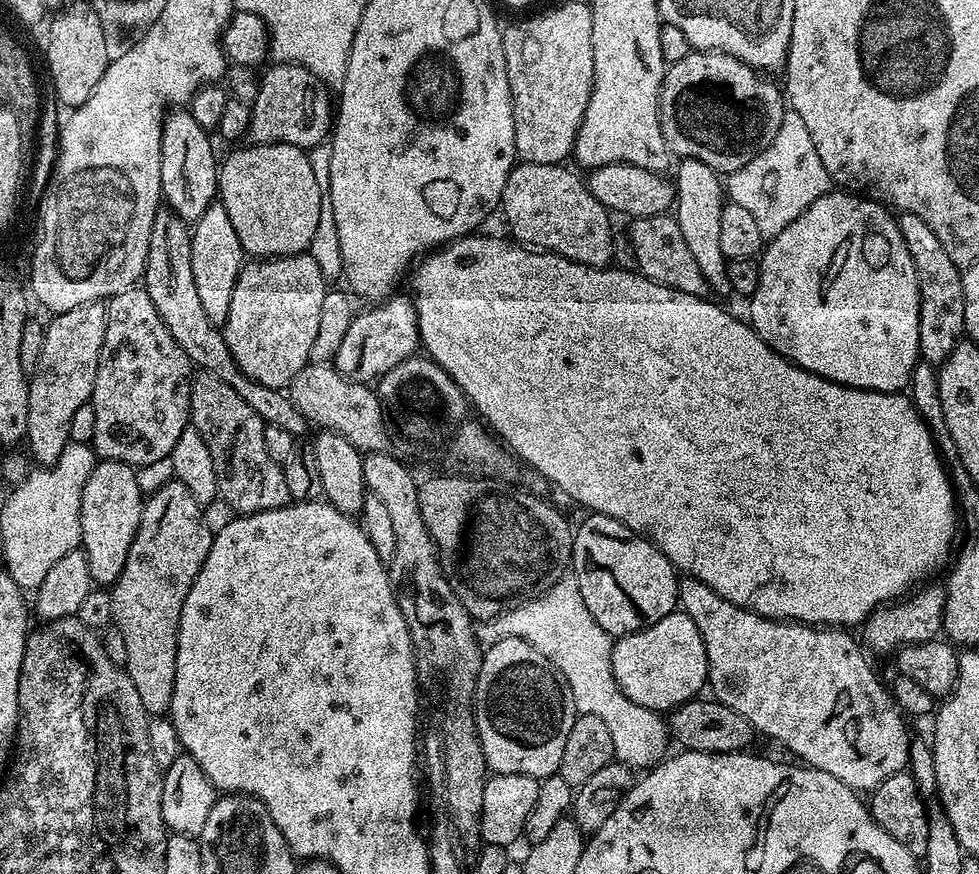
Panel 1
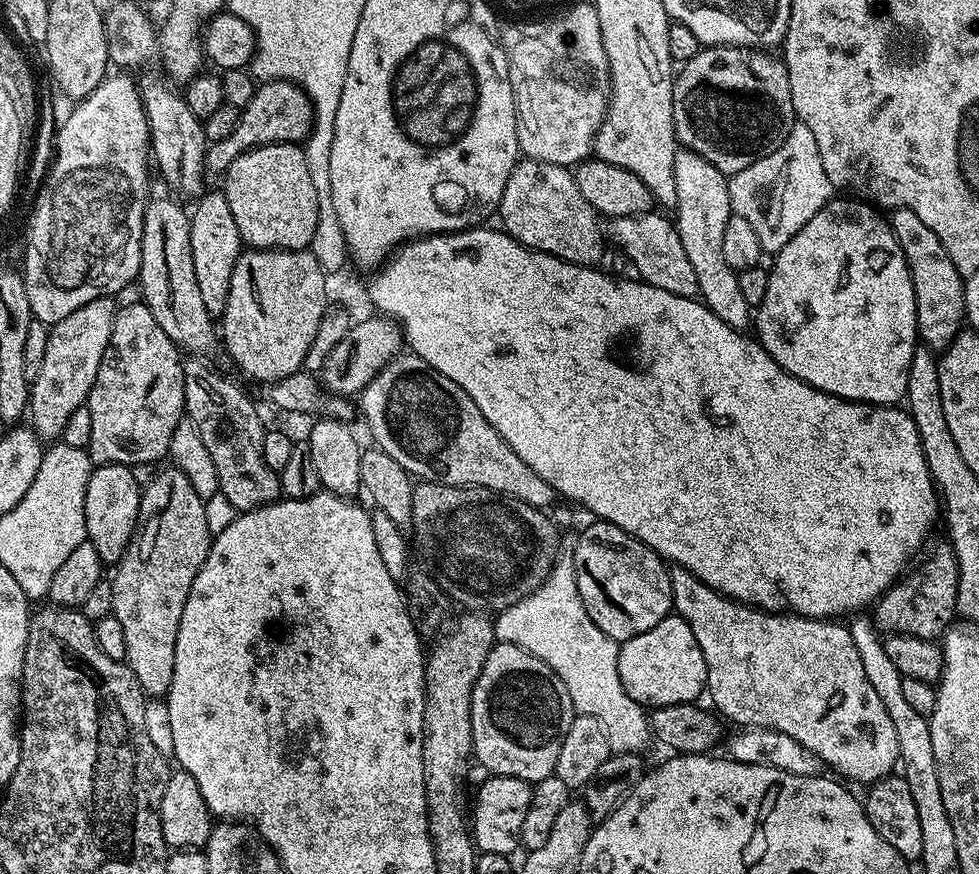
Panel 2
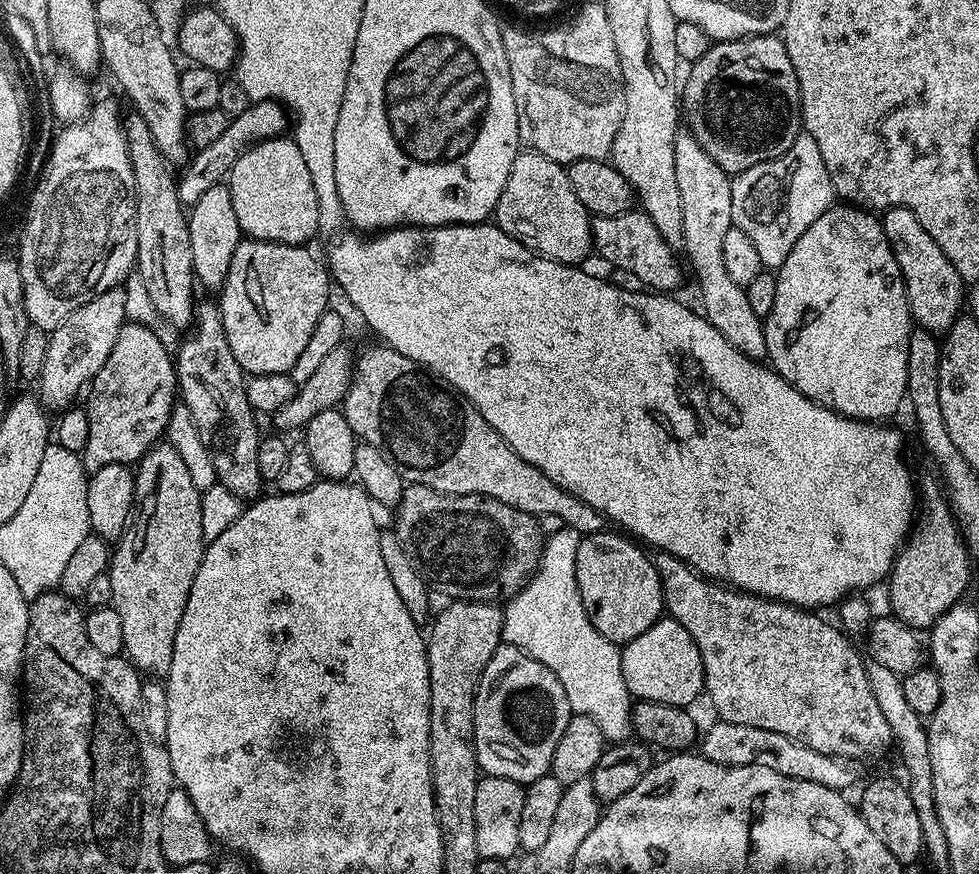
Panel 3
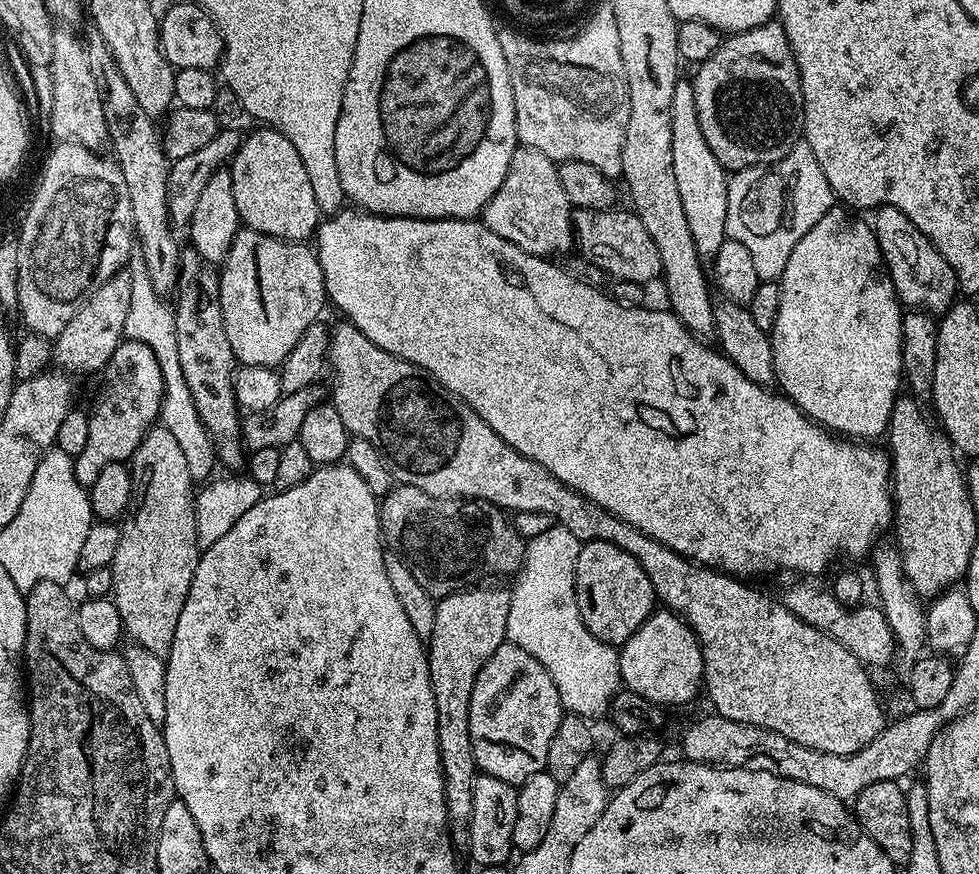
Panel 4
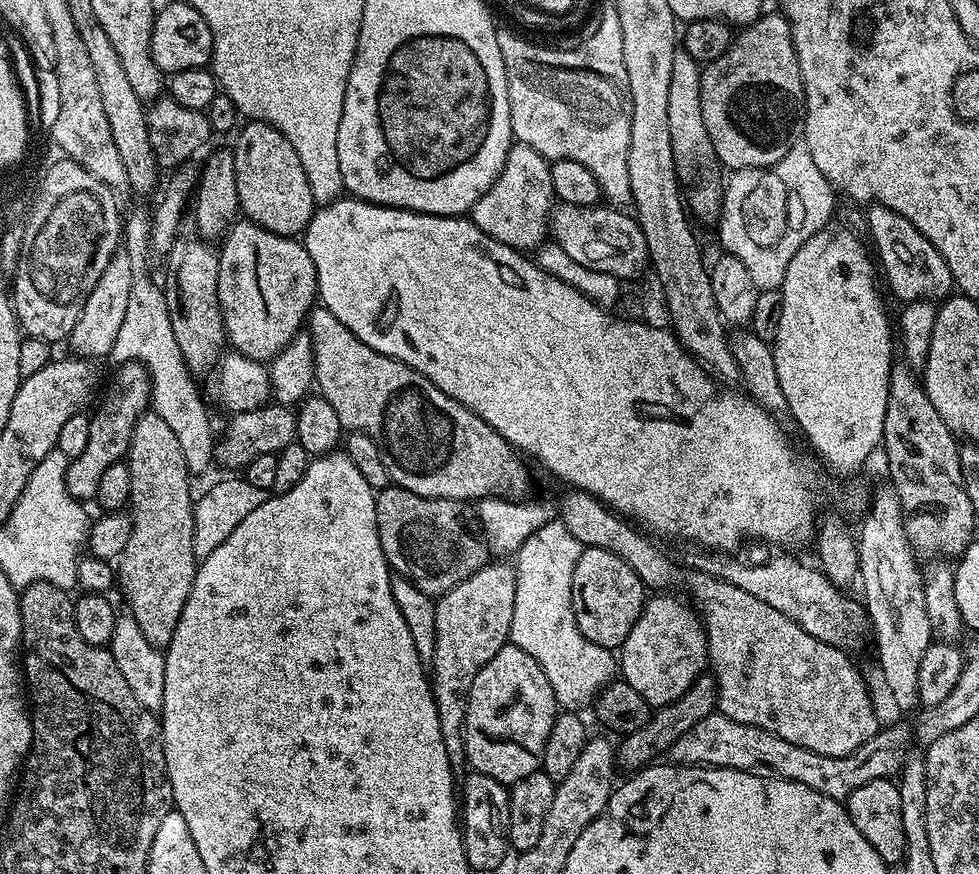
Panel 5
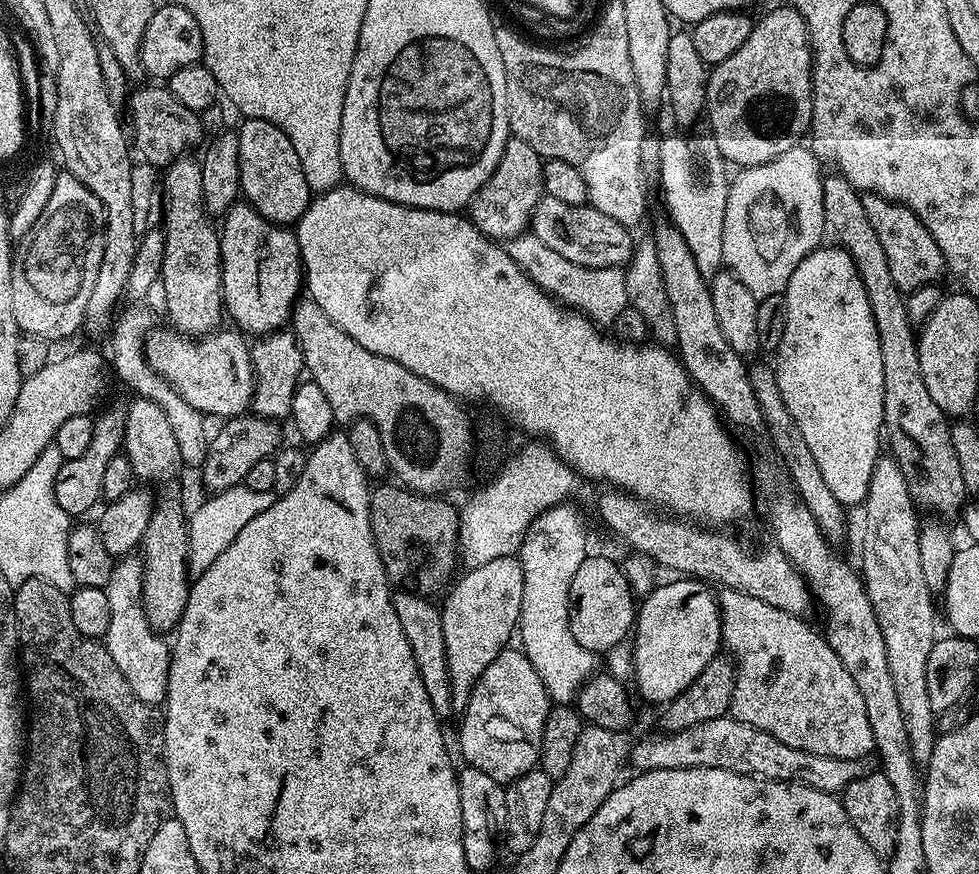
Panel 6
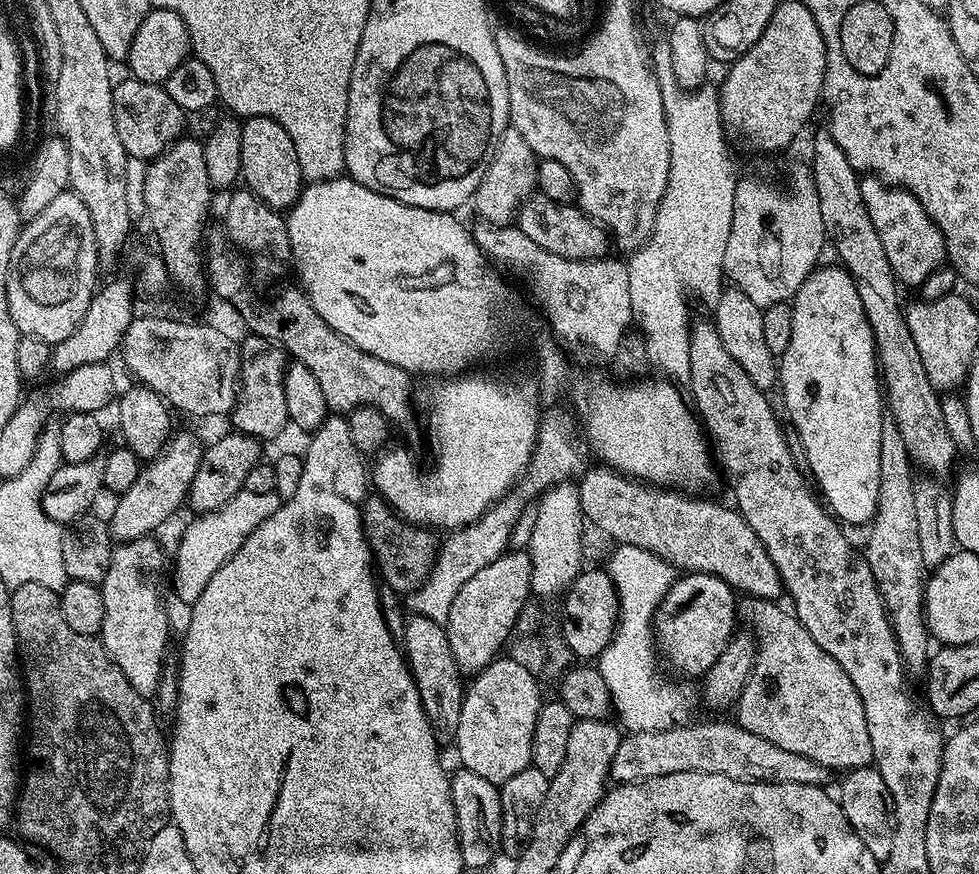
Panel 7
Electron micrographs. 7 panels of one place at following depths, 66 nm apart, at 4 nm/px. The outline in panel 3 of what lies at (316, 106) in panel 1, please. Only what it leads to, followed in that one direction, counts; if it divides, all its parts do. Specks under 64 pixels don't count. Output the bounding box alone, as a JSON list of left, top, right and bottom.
[176,100,290,206]

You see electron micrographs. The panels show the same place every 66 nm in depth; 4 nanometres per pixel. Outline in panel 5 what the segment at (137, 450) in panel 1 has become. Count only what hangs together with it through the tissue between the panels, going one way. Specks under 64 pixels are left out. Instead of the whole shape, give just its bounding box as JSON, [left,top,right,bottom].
[66,362,152,502]

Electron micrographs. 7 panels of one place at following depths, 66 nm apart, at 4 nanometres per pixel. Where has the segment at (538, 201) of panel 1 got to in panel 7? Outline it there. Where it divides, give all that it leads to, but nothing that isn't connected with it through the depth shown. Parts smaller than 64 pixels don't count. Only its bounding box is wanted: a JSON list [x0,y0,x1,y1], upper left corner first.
[470,126,538,224]

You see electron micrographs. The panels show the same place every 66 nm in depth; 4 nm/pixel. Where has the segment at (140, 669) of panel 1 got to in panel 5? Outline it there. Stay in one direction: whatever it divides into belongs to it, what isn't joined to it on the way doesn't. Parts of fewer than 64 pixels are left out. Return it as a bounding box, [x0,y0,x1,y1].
[118,410,198,650]

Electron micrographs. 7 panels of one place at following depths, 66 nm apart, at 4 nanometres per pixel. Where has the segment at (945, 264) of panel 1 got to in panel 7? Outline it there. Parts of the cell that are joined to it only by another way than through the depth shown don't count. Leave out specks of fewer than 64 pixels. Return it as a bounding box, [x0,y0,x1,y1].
[860,175,945,286]

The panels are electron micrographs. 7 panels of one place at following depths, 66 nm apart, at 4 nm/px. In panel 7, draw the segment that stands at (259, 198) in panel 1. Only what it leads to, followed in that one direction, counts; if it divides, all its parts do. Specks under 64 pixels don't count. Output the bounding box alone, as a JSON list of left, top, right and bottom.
[240,116,306,210]

